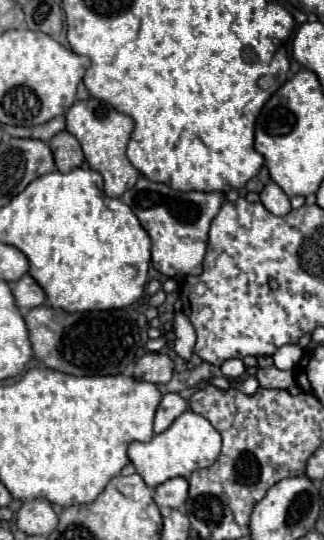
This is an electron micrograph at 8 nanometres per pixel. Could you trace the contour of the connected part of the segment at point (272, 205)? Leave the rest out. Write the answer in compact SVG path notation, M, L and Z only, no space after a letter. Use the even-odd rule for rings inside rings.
M268 181L264 185L264 189L260 191L260 201L274 215L286 215L290 211L290 199L274 181Z

